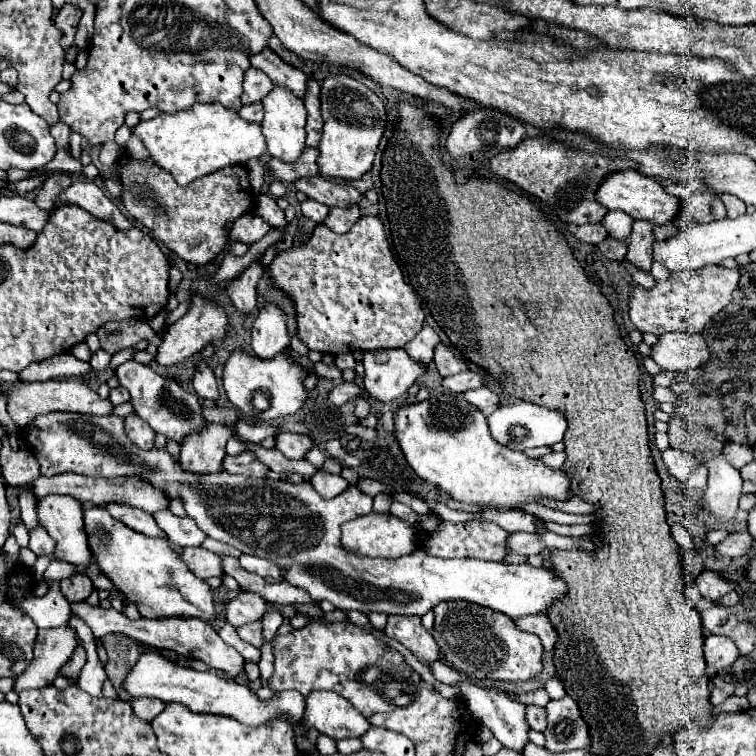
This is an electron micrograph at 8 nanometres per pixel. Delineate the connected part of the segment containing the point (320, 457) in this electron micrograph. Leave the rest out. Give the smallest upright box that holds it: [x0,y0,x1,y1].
[305,437,326,469]

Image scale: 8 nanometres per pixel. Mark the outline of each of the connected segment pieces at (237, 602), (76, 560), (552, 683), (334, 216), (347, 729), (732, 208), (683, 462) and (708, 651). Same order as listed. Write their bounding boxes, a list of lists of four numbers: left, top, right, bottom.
[[226,592,268,628],[31,496,90,580],[544,678,566,698],[324,206,360,234],[306,692,370,740],[722,198,746,218],[662,448,700,486],[704,636,738,674]]

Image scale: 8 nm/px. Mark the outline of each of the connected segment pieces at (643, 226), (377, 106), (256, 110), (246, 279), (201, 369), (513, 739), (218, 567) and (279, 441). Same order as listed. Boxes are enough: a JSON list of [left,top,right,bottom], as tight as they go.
[[626,220,654,272],[320,74,386,180],[238,102,264,124],[228,262,264,316],[192,360,218,400],[462,684,528,752],[182,548,224,580],[276,432,312,460]]

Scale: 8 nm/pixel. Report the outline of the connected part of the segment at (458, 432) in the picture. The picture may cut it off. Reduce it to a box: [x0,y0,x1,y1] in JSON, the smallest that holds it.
[394,394,572,510]

